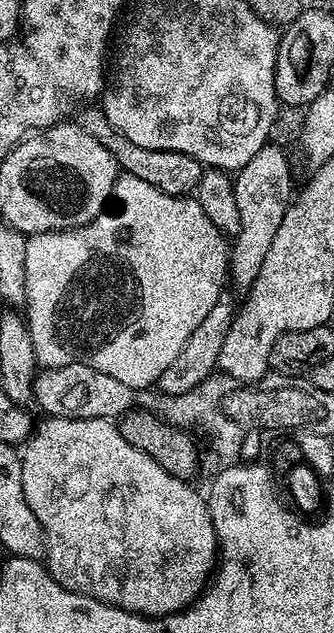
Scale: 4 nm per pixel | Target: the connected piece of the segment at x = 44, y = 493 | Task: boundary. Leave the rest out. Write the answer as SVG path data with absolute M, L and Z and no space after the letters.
M48 417L35 426L22 449L22 491L26 495L26 503L30 503L30 511L38 521L44 533L44 551L48 575L55 579L61 587L72 593L81 593L83 597L92 597L104 605L113 605L115 609L125 609L127 613L139 613L141 617L169 617L171 613L179 613L188 608L201 593L204 592L218 564L218 546L216 532L208 514L205 498L200 497L191 488L189 482L179 481L174 475L162 471L154 459L136 447L130 447L126 439L122 439L119 428L109 419L69 419L69 417Z

